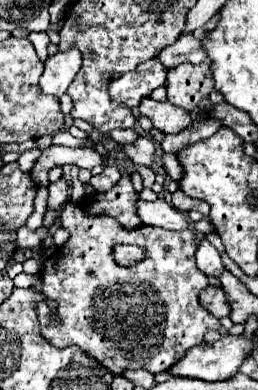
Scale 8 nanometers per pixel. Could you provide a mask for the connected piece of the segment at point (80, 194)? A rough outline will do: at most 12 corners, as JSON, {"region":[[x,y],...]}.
{"region":[[73,165],[70,172],[72,191],[70,198],[80,202],[86,196],[78,178],[80,168]]}

